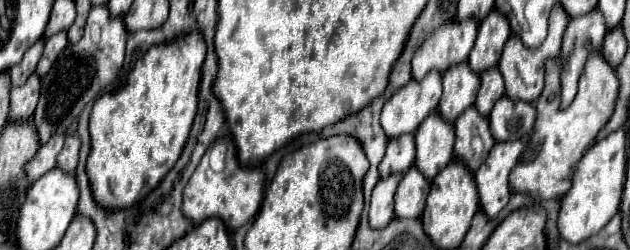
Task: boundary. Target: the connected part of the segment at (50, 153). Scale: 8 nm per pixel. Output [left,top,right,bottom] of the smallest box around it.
[24,134,64,182]

